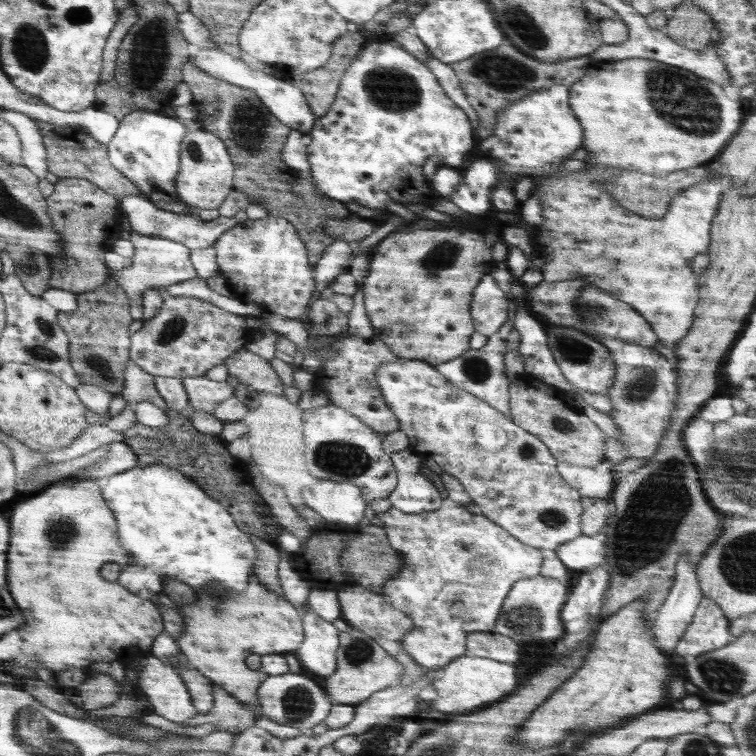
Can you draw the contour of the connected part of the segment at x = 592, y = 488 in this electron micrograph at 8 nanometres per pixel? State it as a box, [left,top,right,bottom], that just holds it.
[557,462,616,500]

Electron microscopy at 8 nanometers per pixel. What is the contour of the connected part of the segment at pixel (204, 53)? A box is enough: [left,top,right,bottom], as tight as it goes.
[188,47,317,134]

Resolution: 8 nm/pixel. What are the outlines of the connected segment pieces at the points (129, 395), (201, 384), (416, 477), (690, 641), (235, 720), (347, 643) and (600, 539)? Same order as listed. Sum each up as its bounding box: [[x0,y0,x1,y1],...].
[[121,360,168,409],[182,377,235,414],[388,447,446,515],[675,596,735,656],[183,684,260,731],[324,629,405,705],[554,532,606,572]]

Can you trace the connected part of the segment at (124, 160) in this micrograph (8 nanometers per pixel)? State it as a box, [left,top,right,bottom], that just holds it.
[108,109,188,202]

